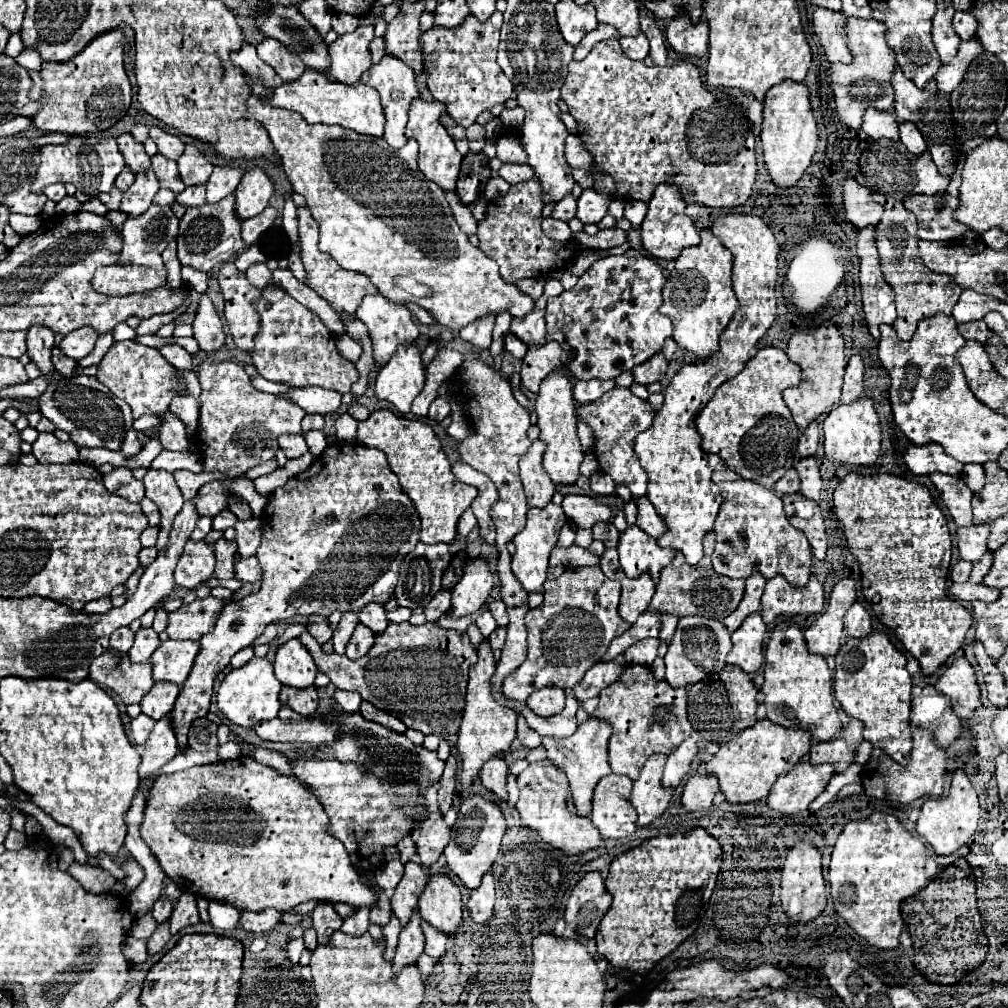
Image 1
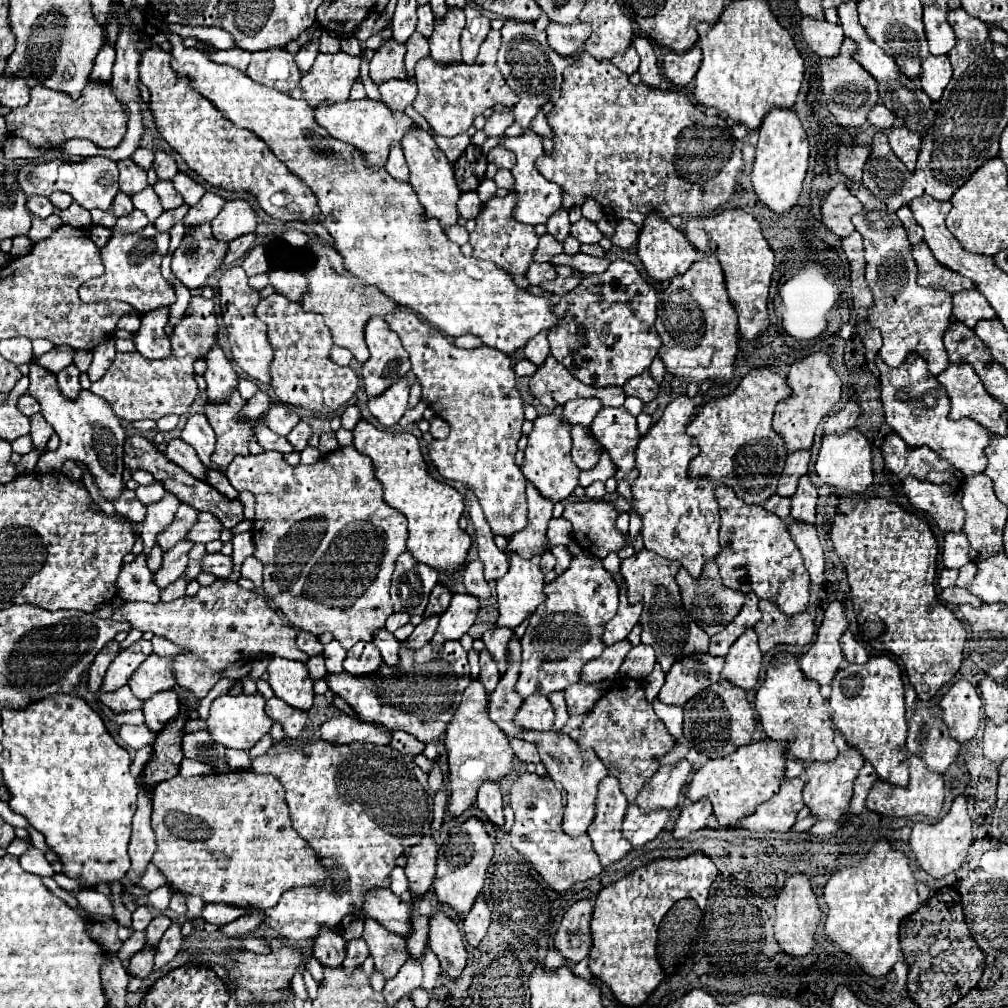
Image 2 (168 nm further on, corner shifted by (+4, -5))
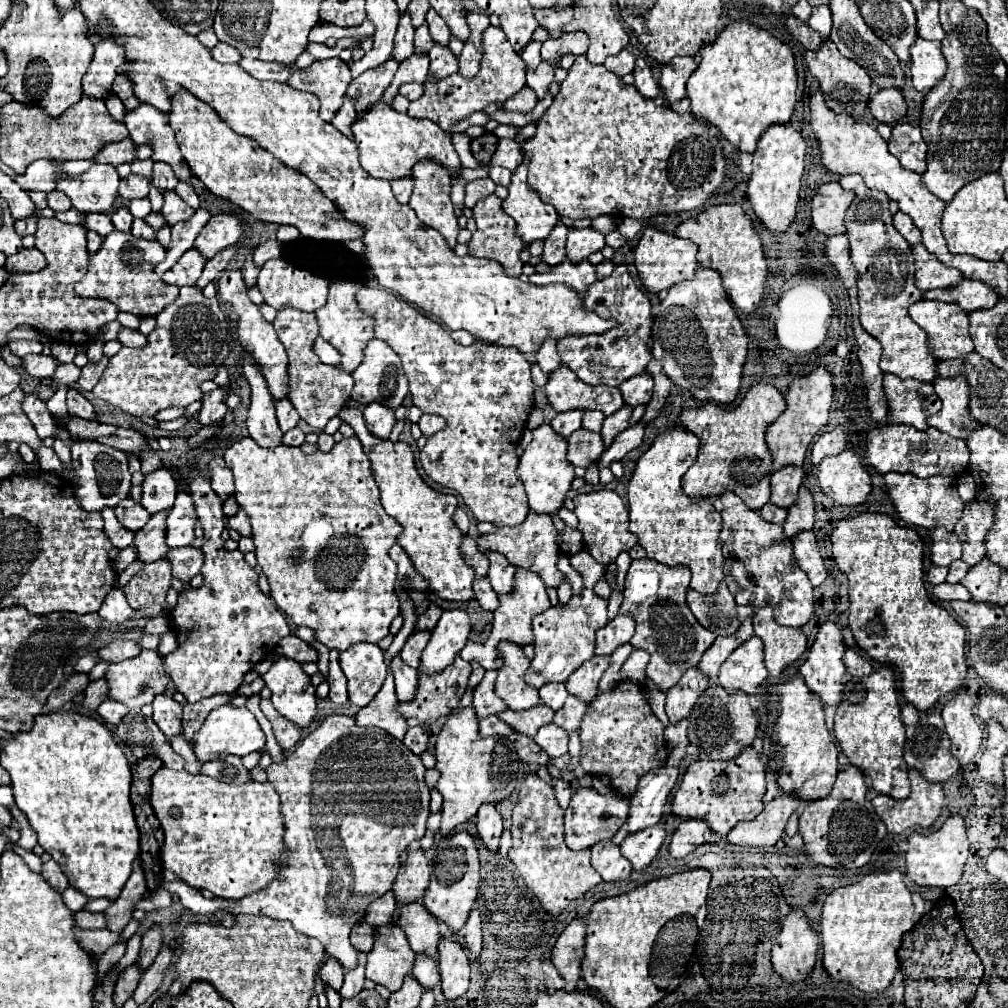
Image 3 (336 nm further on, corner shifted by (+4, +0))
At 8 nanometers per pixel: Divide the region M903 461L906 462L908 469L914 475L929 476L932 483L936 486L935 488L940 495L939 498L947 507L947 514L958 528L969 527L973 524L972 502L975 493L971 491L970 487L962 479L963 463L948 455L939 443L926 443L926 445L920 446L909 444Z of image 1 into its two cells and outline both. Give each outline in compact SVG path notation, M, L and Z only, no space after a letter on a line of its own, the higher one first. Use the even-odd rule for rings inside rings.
M939 443L909 444L903 461L914 475L942 473L962 476L964 464L953 459Z
M933 473L929 476L941 501L947 507L947 514L953 523L960 527L969 527L973 524L972 502L974 494L966 485L962 476Z

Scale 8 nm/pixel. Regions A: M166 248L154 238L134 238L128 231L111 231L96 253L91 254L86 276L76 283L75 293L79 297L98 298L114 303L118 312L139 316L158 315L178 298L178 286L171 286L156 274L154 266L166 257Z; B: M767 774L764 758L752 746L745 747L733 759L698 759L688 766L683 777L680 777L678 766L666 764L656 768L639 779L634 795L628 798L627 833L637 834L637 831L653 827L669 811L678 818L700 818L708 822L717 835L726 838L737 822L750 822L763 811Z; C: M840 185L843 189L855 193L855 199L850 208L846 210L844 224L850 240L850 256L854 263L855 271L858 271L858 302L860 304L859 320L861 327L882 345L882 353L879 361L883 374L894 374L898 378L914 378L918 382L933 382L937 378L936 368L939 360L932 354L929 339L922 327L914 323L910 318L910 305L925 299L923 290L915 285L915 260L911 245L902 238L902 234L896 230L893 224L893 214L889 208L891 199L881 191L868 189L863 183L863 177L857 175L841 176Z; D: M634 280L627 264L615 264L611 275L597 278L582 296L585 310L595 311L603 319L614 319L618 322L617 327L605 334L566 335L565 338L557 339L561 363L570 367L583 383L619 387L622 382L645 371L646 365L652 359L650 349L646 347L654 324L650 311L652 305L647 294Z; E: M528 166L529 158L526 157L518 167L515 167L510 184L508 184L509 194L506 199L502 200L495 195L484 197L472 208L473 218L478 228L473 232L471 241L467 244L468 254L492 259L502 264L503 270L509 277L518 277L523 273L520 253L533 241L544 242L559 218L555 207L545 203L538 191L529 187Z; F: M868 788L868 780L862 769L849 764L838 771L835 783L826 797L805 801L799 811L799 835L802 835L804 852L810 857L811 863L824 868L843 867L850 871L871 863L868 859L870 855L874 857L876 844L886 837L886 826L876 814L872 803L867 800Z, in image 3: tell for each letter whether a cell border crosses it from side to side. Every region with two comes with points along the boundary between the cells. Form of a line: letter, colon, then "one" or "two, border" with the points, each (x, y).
A: one
B: two, border (680, 777), (671, 793), (668, 805), (669, 810)
C: one
D: one
E: two, border (503, 200), (501, 202), (502, 209), (513, 220), (517, 235), (527, 245)
F: one

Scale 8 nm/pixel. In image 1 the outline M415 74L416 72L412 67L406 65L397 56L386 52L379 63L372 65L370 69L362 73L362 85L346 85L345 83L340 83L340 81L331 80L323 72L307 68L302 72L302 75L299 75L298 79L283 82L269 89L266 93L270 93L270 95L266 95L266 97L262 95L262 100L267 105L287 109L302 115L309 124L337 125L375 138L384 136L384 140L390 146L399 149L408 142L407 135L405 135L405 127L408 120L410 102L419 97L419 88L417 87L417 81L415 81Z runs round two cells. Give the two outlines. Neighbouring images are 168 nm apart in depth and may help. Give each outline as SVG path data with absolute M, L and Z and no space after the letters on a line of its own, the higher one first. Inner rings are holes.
M386 52L379 63L372 65L370 69L364 71L361 75L363 85L372 87L380 94L382 109L385 115L384 140L390 146L395 147L395 149L402 148L408 142L407 135L405 135L408 109L410 102L416 99L416 97L419 97L419 88L417 87L417 81L415 81L415 74L416 72L412 67L406 65L397 56Z
M307 68L302 72L302 75L299 75L298 79L283 82L272 87L266 93L270 93L270 95L266 95L266 97L262 95L262 100L264 100L265 104L296 112L302 115L309 124L337 125L375 138L382 137L385 132L385 115L380 94L372 87L367 87L367 85L346 85L345 83L340 83L340 81L331 80L323 72Z

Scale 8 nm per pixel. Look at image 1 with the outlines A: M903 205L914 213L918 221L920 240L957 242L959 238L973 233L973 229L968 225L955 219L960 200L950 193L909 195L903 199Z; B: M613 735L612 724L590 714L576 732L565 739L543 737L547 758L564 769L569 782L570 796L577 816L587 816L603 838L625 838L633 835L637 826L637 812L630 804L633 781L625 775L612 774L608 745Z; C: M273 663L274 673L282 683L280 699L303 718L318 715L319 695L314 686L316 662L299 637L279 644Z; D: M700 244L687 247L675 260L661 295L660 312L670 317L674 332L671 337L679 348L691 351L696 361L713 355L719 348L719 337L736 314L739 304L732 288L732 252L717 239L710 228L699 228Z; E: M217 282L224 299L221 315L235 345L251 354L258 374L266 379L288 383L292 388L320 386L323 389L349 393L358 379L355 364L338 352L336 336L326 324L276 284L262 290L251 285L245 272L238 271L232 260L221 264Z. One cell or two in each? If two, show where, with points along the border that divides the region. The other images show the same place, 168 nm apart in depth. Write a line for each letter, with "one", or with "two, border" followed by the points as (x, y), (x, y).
A: one
B: two, border (611, 774), (606, 774), (595, 785), (588, 816)
C: two, border (282, 686), (284, 684), (298, 688), (313, 686)
D: one
E: two, border (261, 290), (252, 302), (258, 316), (258, 329), (252, 337), (251, 353)

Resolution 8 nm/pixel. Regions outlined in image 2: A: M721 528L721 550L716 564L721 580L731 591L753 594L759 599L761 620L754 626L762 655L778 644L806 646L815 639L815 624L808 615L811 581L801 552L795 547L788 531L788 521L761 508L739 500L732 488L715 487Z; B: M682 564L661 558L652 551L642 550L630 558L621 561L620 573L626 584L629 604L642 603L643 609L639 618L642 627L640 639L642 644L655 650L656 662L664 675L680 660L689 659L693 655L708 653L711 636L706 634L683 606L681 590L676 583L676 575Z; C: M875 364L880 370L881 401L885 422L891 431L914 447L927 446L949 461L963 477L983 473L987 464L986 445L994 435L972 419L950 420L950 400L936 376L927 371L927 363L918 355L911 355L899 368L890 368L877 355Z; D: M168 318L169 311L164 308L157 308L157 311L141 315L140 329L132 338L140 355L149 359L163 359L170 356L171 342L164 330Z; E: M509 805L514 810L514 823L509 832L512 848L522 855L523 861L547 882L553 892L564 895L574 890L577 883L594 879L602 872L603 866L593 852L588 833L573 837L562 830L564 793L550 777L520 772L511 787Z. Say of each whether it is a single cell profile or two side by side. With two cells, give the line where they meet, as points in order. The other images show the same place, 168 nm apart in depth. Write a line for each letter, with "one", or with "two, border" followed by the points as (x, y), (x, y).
A: two, border (759, 601), (769, 599), (785, 615), (791, 617), (804, 610), (806, 611)
B: one
C: one
D: one
E: one

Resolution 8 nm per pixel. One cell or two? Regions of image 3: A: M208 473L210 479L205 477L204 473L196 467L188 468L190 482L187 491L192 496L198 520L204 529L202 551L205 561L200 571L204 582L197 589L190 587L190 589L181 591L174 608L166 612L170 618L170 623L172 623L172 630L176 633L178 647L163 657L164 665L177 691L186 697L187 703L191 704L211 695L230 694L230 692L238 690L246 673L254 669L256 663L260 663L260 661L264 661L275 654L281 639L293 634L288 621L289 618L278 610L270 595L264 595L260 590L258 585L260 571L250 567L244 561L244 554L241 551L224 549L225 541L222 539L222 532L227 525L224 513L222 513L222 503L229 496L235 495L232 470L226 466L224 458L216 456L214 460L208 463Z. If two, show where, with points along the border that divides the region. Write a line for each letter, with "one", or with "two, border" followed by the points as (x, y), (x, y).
A: two, border (210, 479), (211, 488), (222, 500)

